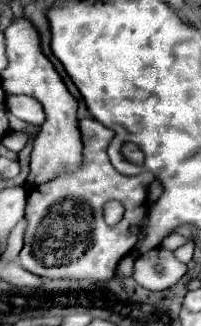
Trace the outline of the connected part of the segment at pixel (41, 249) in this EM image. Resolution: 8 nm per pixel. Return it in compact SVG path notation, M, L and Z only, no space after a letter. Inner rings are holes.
M93 118L81 120L79 126L85 138L81 166L75 172L59 174L51 182L31 188L27 194L27 230L19 264L37 276L107 282L115 276L119 260L129 254L139 240L141 224L147 214L147 188L155 178L149 172L141 176L119 174L107 156L109 140L115 136L113 130ZM109 200L121 200L125 208L123 218L115 226L103 220L103 206Z

